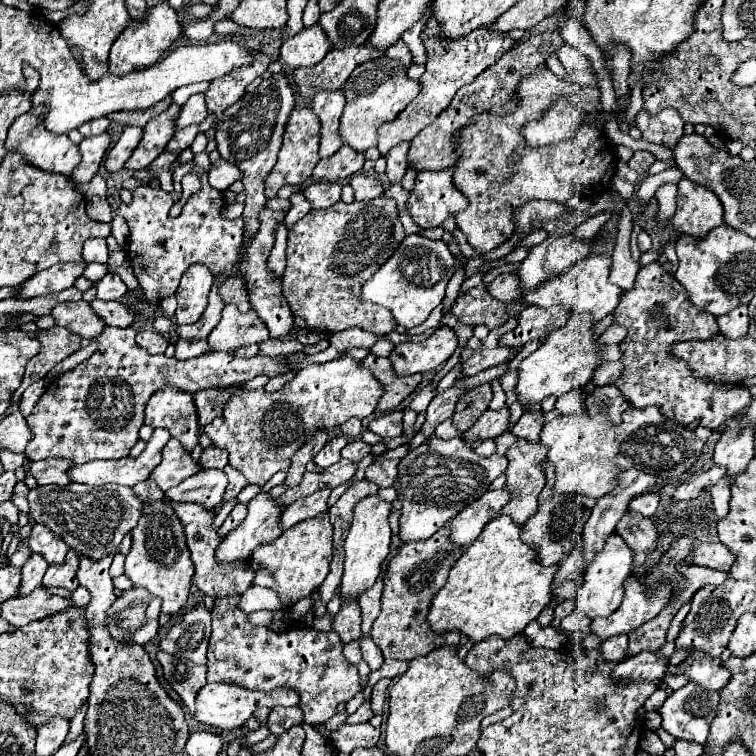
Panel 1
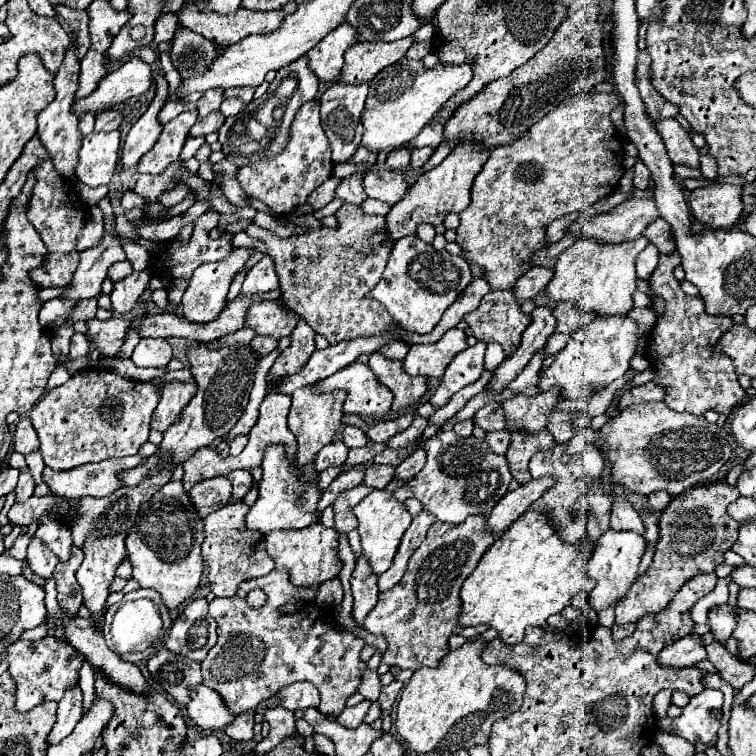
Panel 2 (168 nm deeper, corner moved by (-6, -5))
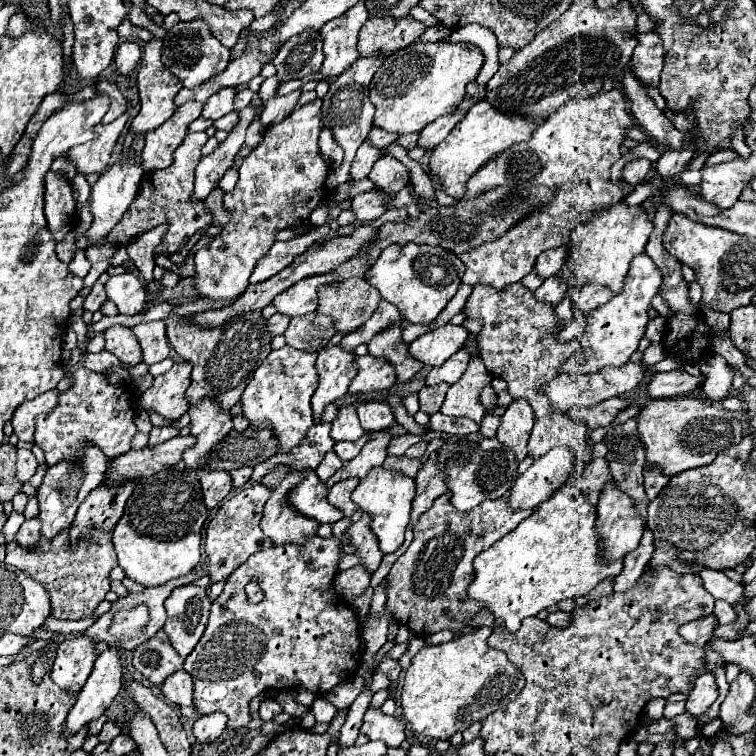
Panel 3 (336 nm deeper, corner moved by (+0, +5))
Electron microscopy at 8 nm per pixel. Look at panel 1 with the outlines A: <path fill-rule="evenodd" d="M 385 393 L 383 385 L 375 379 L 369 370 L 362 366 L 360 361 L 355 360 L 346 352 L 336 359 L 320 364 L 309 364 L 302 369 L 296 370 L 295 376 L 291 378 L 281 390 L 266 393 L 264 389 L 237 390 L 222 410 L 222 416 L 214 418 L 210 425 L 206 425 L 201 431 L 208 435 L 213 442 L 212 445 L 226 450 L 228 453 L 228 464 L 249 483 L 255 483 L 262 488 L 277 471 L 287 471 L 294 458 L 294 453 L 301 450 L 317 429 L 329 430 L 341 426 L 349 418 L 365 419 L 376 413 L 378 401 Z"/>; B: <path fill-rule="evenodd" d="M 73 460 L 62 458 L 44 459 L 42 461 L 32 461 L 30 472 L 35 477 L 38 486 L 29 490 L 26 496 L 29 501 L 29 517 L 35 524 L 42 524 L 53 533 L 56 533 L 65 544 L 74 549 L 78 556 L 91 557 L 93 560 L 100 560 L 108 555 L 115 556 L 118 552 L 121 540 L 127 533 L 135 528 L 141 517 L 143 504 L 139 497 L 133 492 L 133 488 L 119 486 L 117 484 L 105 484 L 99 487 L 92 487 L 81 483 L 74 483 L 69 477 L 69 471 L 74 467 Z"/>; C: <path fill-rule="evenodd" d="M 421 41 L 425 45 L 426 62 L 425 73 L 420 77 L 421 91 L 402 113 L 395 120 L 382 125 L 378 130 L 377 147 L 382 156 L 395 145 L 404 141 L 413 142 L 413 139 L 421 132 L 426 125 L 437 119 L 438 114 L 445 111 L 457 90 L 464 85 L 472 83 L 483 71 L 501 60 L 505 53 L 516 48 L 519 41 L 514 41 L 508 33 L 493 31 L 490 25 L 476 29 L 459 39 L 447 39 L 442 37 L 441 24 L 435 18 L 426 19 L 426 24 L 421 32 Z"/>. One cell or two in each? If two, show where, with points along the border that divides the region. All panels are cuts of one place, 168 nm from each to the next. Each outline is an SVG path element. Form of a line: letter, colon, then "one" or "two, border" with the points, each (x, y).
A: one
B: two, border (73, 483), (56, 485), (40, 486)
C: one

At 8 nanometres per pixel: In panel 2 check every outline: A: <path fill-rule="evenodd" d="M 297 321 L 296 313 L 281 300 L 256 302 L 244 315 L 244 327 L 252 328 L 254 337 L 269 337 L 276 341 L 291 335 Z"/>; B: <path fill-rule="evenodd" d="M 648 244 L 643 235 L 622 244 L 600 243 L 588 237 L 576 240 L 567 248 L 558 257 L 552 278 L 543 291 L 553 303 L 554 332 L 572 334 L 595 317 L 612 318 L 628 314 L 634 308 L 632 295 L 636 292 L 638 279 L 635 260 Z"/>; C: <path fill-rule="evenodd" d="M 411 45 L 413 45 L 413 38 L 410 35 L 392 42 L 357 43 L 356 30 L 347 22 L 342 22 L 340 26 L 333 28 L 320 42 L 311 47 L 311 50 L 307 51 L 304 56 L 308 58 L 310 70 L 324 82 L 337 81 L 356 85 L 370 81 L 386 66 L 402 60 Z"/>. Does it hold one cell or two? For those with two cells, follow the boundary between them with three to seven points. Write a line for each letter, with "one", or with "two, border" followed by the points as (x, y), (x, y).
A: one
B: two, border (553, 305), (563, 301), (570, 301), (583, 310), (591, 311), (596, 316)
C: two, border (356, 43), (353, 43), (343, 53), (343, 63), (337, 80)

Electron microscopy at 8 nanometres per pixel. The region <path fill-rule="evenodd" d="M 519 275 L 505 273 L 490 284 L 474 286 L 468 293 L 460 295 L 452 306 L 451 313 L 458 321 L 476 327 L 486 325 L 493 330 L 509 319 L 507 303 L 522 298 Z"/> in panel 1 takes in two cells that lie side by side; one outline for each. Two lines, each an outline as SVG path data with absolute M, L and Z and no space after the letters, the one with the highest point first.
M517 273L499 275L493 282L488 284L488 289L492 297L505 304L510 304L512 301L516 302L516 299L523 297L519 275Z
M488 284L474 286L468 293L460 295L450 311L458 321L476 327L486 325L493 330L509 319L507 304L492 297Z

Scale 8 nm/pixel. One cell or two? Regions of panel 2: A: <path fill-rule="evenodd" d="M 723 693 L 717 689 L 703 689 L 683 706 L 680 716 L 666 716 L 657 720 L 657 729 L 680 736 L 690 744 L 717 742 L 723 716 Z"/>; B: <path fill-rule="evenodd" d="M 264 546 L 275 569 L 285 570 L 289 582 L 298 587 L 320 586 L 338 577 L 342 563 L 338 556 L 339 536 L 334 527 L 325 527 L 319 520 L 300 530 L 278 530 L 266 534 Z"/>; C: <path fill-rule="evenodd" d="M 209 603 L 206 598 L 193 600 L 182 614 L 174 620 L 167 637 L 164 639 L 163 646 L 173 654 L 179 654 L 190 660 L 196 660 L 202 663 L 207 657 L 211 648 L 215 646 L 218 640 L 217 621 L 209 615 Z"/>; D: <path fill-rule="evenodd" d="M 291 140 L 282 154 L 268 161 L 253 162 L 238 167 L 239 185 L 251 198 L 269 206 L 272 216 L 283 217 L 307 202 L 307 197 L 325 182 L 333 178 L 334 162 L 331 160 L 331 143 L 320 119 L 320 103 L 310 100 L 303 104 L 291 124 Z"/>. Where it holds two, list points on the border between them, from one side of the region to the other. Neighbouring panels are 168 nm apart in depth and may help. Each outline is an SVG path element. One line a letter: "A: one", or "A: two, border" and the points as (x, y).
A: one
B: one
C: one
D: one

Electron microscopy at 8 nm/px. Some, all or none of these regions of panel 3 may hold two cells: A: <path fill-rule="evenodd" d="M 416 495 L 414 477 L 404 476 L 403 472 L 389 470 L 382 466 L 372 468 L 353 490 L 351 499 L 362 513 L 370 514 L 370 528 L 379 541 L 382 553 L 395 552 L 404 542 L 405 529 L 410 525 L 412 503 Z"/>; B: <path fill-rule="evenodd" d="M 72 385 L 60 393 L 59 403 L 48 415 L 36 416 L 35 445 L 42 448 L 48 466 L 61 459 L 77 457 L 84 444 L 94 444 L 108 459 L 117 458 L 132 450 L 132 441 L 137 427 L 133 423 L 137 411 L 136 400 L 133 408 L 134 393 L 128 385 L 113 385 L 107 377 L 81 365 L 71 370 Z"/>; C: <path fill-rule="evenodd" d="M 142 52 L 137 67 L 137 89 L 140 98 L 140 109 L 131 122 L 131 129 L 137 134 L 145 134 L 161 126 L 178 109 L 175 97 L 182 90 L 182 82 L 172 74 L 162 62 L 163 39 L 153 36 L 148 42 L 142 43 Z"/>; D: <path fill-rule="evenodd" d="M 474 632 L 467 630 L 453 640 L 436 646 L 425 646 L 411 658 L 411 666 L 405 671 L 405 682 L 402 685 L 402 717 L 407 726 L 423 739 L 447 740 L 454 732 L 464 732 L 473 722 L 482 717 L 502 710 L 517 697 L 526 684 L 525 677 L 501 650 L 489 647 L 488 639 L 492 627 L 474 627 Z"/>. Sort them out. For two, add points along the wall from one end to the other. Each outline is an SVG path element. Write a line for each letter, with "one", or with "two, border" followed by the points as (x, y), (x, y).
A: one
B: one
C: one
D: one

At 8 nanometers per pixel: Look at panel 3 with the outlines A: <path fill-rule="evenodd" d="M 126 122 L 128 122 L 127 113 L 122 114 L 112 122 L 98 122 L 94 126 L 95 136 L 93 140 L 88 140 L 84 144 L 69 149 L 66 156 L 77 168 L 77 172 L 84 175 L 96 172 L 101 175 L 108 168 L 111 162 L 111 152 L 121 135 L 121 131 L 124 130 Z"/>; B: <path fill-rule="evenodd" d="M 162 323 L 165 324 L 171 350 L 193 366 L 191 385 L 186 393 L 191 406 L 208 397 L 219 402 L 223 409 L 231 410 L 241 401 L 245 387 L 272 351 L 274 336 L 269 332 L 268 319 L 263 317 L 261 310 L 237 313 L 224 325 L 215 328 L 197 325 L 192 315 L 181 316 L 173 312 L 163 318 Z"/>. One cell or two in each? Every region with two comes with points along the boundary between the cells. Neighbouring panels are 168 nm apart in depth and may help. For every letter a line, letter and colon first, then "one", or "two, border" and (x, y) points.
A: one
B: one

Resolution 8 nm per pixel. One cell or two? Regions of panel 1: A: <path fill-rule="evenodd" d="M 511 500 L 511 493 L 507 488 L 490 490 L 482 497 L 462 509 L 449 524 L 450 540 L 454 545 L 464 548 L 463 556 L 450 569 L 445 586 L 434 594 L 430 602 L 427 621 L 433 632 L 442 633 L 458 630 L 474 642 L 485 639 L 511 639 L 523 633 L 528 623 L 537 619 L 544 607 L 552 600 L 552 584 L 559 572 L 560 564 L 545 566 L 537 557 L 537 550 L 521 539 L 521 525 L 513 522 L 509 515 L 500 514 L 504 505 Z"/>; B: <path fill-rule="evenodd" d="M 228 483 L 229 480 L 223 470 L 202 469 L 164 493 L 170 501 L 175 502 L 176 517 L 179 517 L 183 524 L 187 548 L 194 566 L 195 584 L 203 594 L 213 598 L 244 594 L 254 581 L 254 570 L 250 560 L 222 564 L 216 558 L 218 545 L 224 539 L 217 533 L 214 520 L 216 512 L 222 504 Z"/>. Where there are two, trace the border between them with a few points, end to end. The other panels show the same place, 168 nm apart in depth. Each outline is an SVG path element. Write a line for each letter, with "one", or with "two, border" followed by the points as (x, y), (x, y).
A: two, border (499, 514), (482, 529), (476, 539), (465, 549)
B: two, border (175, 503), (197, 502), (216, 511)

